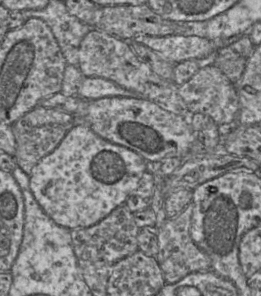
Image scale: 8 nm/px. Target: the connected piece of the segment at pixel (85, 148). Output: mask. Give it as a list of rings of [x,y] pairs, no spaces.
[[[83,123],[68,131],[57,148],[33,167],[29,187],[45,214],[57,225],[83,229],[122,206],[146,171],[147,162],[143,157],[101,138]]]

